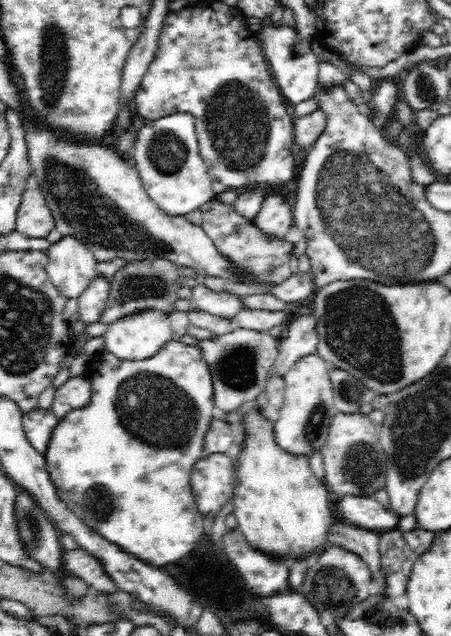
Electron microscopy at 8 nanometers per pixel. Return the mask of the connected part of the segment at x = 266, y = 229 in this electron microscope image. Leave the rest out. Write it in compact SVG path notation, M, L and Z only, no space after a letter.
M282 190L271 192L262 202L260 212L252 219L256 229L272 241L283 241L293 226L292 204Z

